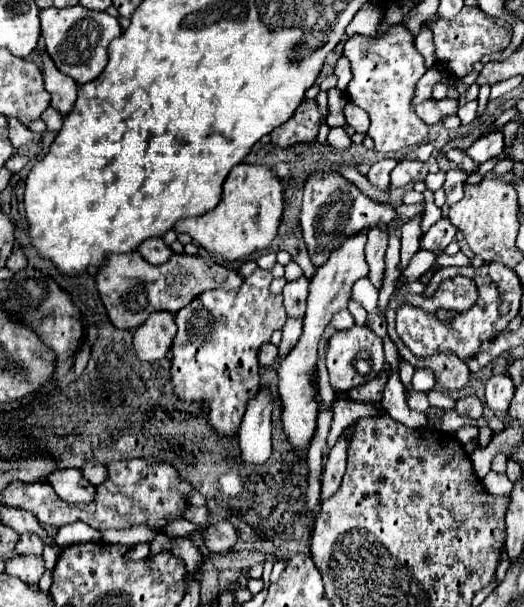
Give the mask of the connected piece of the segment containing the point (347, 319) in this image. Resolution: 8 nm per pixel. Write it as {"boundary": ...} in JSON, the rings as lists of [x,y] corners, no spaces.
{"boundary":[[[340,310],[336,316],[334,316],[334,320],[332,320],[332,324],[330,324],[330,328],[326,330],[326,334],[324,334],[324,342],[332,336],[332,332],[336,332],[336,330],[348,330],[348,328],[352,328],[354,326],[354,318],[352,318],[352,314],[348,312],[348,310]]]}

